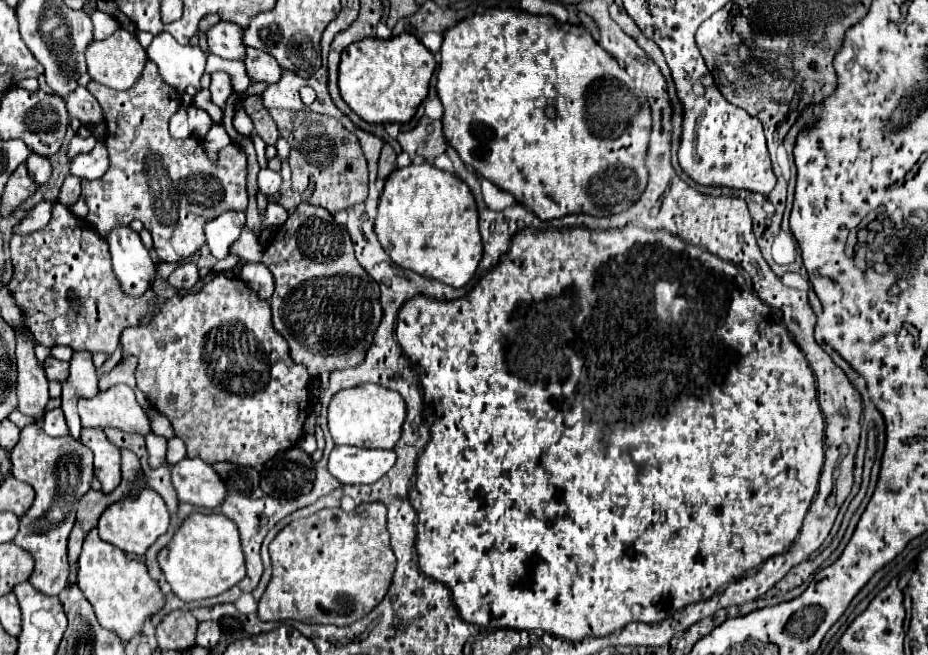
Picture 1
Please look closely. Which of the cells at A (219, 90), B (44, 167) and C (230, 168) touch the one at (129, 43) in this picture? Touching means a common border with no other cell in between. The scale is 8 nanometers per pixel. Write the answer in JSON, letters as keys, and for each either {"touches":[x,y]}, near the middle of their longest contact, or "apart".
{"A":"apart","B":"apart","C":{"touches":[131,86]}}

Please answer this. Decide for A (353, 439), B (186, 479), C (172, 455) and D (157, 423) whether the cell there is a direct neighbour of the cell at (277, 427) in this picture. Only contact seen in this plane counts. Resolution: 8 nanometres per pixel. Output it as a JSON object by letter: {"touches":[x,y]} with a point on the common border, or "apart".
{"A":"apart","B":{"touches":[199,459]},"C":{"touches":[183,443]},"D":{"touches":[165,417]}}

